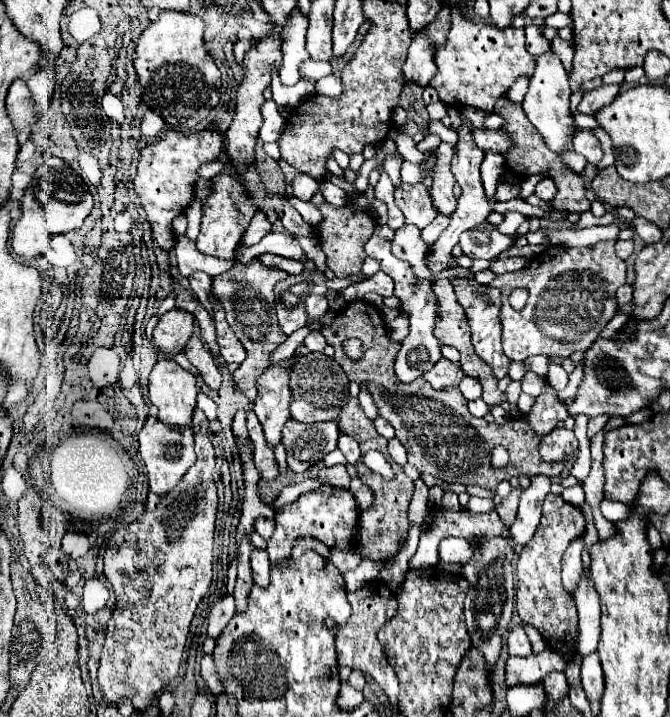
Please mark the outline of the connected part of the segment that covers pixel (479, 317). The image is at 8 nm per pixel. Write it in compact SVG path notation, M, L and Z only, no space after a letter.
M454 279L452 281L456 287L456 297L460 301L460 305L464 307L466 315L468 315L468 323L472 329L472 343L474 343L474 351L478 353L478 357L488 363L494 371L496 379L504 379L508 375L508 365L510 359L502 353L502 343L500 343L500 325L498 325L498 309L500 309L500 291L498 289L490 289L486 285L466 279Z

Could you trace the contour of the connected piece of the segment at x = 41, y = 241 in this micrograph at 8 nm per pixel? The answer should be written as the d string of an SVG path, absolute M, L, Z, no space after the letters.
M28 187L22 197L22 217L14 223L12 229L12 251L24 259L34 259L38 255L44 255L46 245L48 245L48 233L44 229L44 209L40 201L34 197L34 191Z

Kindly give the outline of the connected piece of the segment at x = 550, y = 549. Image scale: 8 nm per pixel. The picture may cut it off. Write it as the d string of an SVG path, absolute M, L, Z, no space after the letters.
M548 493L546 499L544 499L540 525L538 525L534 537L524 545L524 551L522 551L522 555L518 559L518 597L516 597L516 609L518 609L520 619L524 623L534 625L540 631L540 635L548 641L548 645L552 649L554 649L554 645L558 645L558 649L562 653L568 653L568 655L574 655L574 635L576 635L578 615L576 615L576 605L574 605L572 597L562 587L560 559L562 559L562 553L566 551L566 547L570 545L570 541L574 541L574 537L580 537L584 533L584 527L586 527L586 523L584 523L584 517L582 517L578 507L566 503L560 495Z

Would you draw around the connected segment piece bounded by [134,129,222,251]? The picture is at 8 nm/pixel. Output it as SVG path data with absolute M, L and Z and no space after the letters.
M172 129L164 131L158 143L142 149L134 177L134 191L140 197L140 203L152 225L152 237L164 251L170 251L174 247L172 219L184 213L184 209L190 205L194 197L194 183L198 179L198 169L208 161L216 161L220 157L220 149L222 141L220 135L214 131L184 135Z

